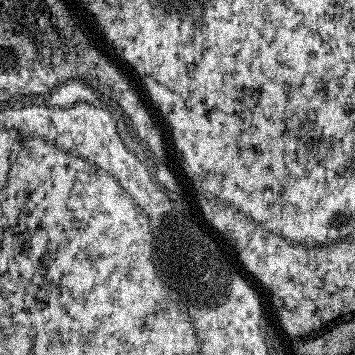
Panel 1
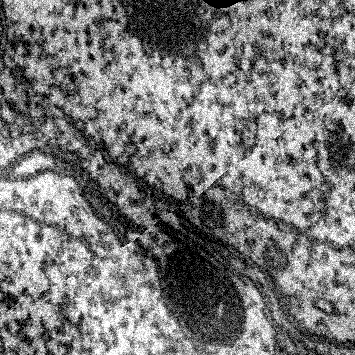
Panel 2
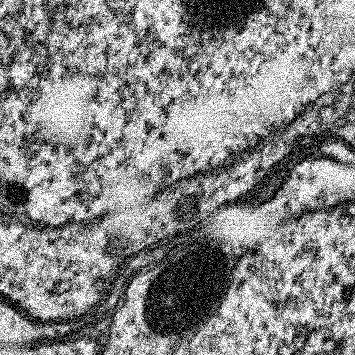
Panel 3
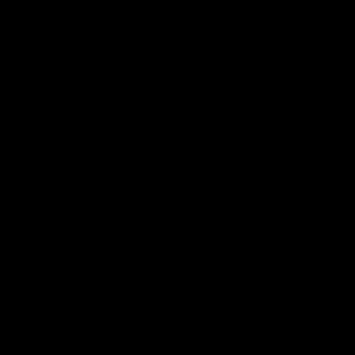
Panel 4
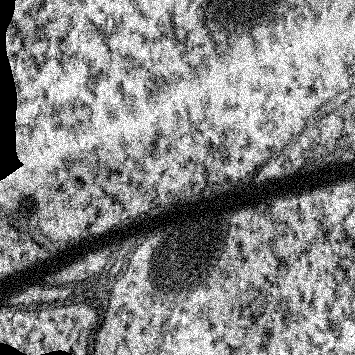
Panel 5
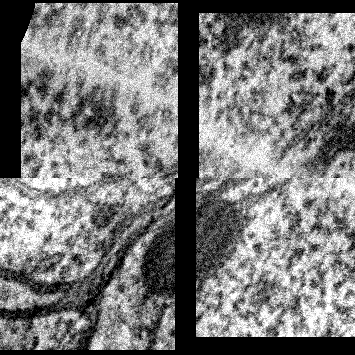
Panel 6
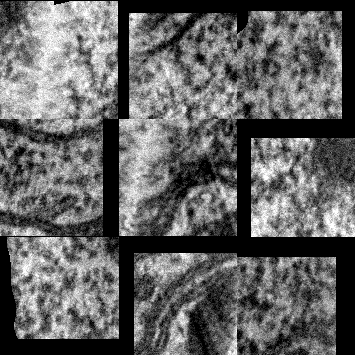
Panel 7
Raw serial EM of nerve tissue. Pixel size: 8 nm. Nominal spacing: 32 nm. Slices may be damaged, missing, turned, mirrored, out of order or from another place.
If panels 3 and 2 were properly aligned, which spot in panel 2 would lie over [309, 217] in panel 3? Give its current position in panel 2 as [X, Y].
[57, 231]

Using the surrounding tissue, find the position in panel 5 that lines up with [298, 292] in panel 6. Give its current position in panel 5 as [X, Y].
[287, 307]

